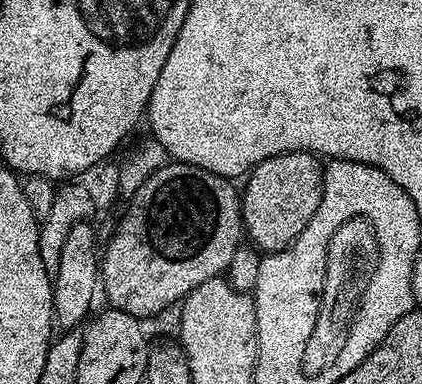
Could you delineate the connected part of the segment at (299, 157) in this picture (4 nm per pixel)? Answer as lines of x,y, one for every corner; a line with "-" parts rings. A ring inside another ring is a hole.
284,151
255,165
240,191
245,238
262,253
291,247
320,205
323,174
319,156
309,151

